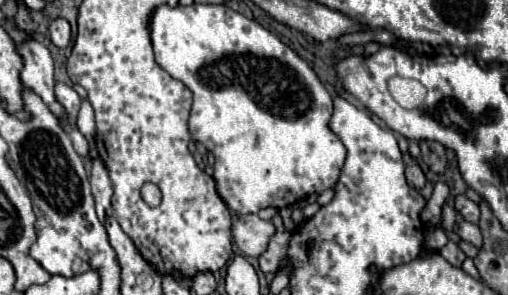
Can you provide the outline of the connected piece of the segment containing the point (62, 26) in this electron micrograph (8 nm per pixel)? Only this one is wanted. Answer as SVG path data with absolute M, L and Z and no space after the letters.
M65 18L53 20L51 26L49 26L49 36L51 36L51 42L57 48L65 48L71 42L71 26L69 26L69 22Z

